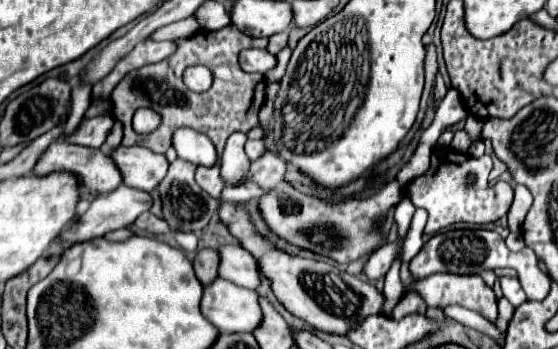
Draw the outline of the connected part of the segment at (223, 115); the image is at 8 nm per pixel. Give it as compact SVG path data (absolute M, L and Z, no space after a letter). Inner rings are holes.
M226 26L222 30L214 32L196 32L188 38L176 40L176 54L172 58L166 58L164 62L148 64L140 70L132 70L126 74L126 78L116 84L112 90L112 114L116 120L124 126L124 138L122 146L146 146L152 148L156 154L164 154L170 142L170 136L176 128L188 126L202 134L206 134L218 152L216 166L198 166L195 180L202 190L206 190L212 198L220 200L220 194L224 190L224 180L220 176L220 160L222 150L232 132L244 132L248 134L254 126L260 126L258 112L260 106L264 106L266 94L264 94L264 76L262 74L246 74L238 66L238 54L244 48L266 48L268 38L250 38L244 32L236 30L236 26ZM194 64L206 64L208 70L214 76L212 88L206 92L190 92L184 88L182 72L188 66ZM138 108L150 108L162 116L160 126L150 134L136 134L132 130L132 116Z

